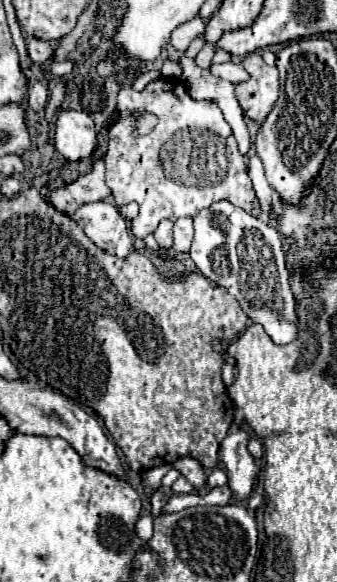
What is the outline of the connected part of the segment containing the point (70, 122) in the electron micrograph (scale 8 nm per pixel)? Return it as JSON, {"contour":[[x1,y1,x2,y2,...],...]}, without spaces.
{"contour":[[64,110,56,122,56,150,68,162,80,162,98,148,94,120,82,110]]}

